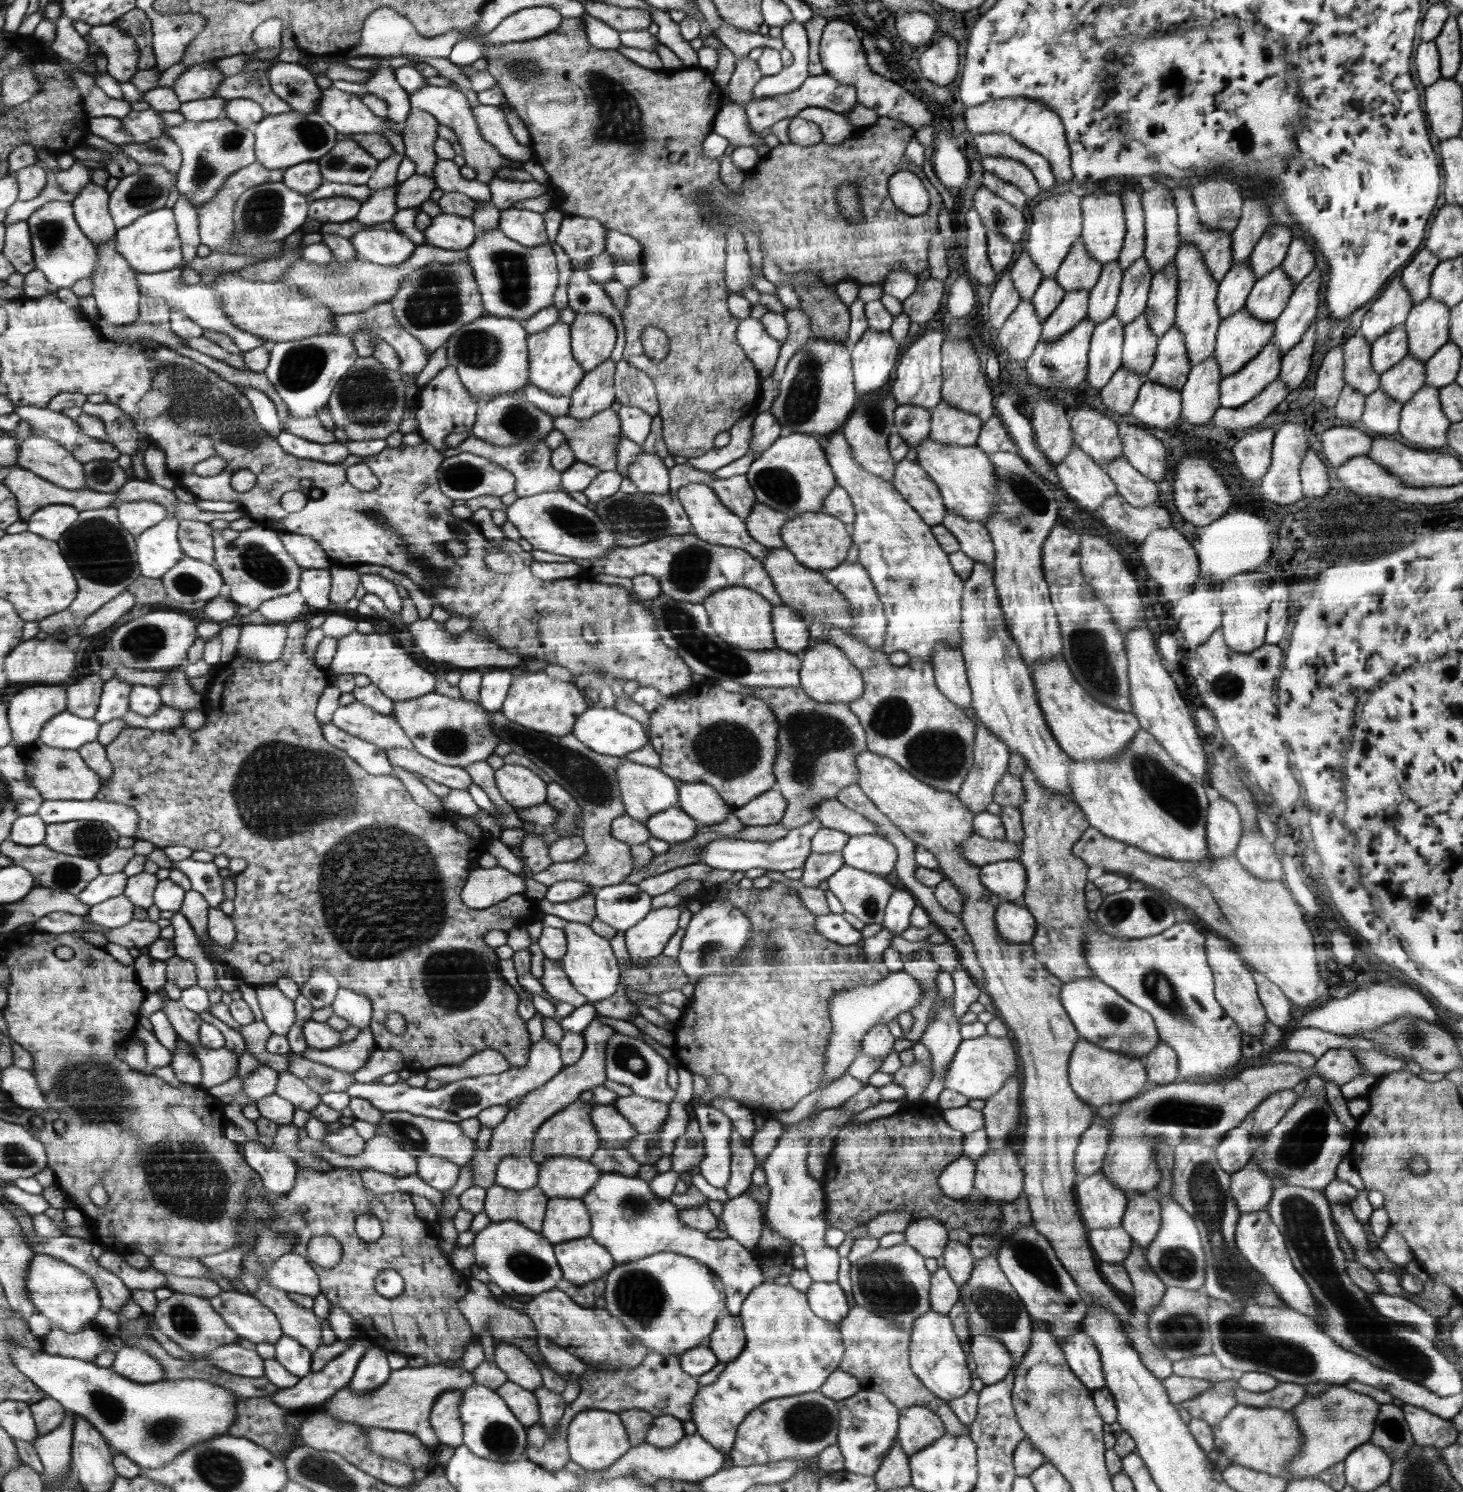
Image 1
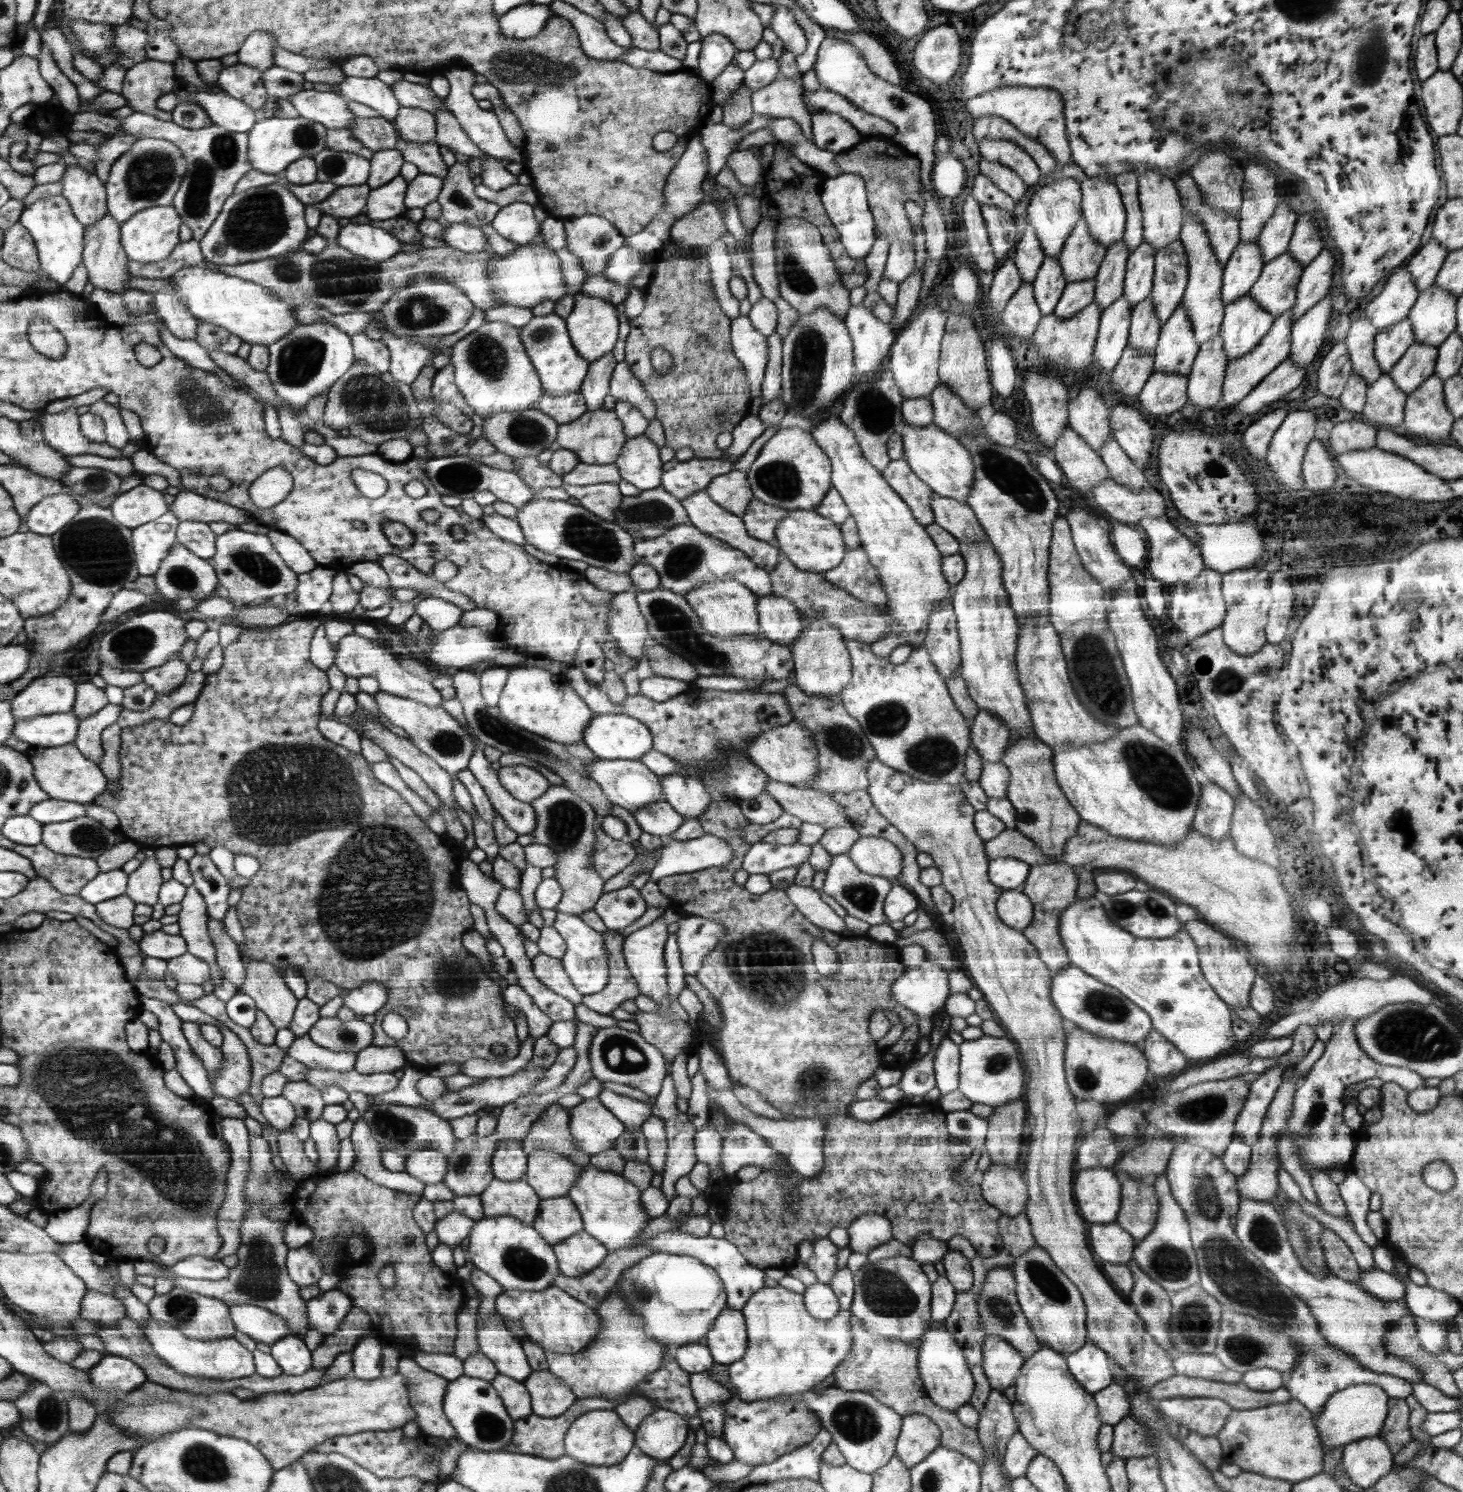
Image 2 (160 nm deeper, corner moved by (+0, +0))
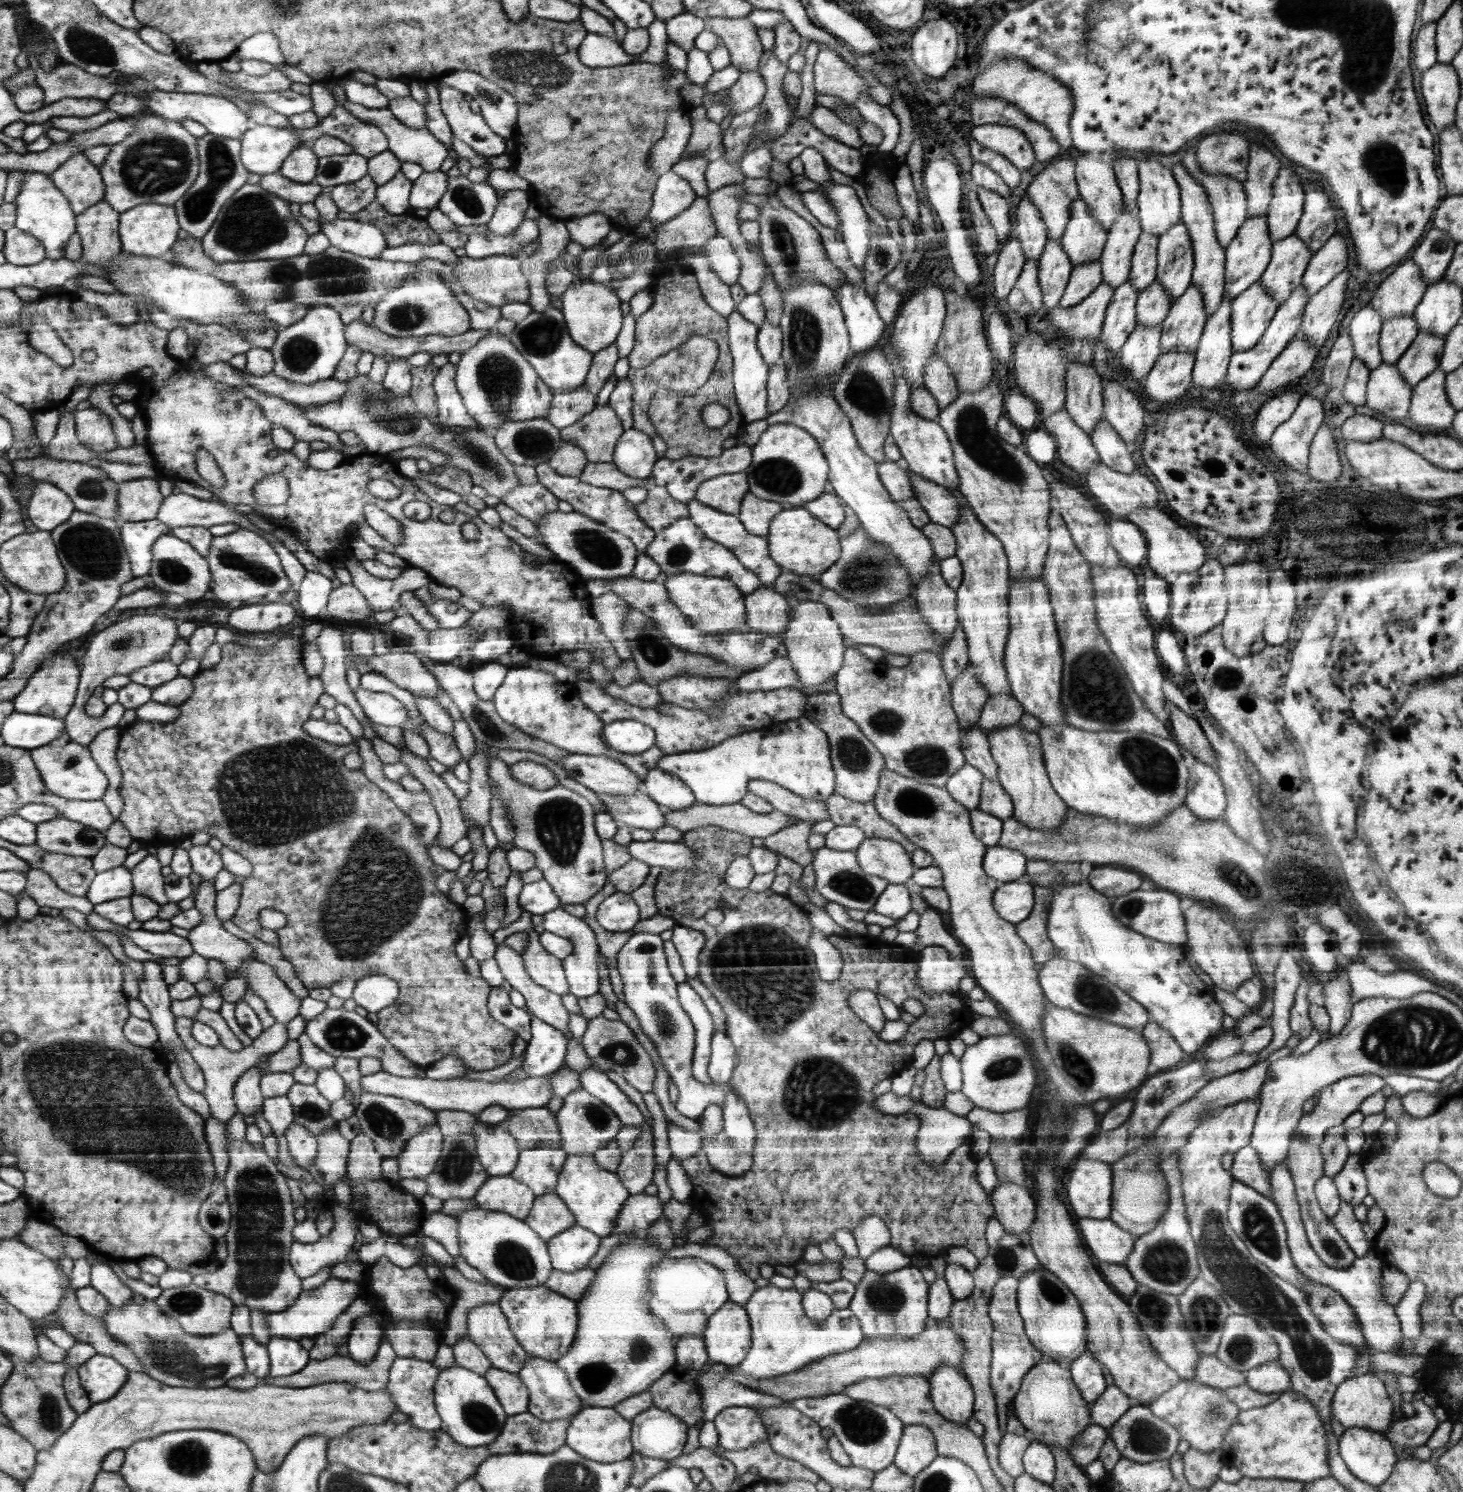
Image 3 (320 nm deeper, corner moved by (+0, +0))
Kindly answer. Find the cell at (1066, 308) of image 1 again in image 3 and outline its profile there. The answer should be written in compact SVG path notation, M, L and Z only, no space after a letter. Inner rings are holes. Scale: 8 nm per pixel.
M1099 260L1073 267L1073 273L1057 306L1068 308L1082 302L1102 282Z

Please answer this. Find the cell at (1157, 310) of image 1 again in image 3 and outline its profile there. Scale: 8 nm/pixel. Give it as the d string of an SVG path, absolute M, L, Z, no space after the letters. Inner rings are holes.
M1182 219L1159 236L1157 280L1171 296L1171 304L1191 285L1194 253Z

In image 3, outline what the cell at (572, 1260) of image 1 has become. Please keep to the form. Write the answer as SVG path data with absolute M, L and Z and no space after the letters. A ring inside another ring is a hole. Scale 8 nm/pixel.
M579 1224L560 1232L547 1240L554 1270L574 1272L586 1267L600 1243L601 1236Z

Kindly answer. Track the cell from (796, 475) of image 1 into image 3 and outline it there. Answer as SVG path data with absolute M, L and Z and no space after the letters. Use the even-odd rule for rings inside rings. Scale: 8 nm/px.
M791 423L768 426L758 443L751 447L754 462L746 469L747 481L750 492L762 498L762 500L775 501L789 507L803 507L804 504L812 503L824 494L827 484L830 483L830 465L827 463L826 453L822 446L811 436L806 429L799 428Z

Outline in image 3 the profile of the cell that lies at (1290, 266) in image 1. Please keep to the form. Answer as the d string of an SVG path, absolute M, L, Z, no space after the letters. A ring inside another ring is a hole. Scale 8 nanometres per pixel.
M1302 182L1305 201L1295 234L1314 254L1324 243L1336 234L1336 206L1329 194L1313 183Z

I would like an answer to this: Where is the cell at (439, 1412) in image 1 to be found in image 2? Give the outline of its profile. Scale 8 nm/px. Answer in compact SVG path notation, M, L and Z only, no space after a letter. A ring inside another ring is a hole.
M410 1355L399 1361L399 1372L408 1377L412 1407L418 1413L416 1424L426 1435L455 1438L455 1428L443 1411L444 1396L450 1381L428 1369L420 1368Z

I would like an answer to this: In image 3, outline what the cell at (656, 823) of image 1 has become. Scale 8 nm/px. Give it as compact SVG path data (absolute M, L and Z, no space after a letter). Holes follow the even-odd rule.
M636 791L634 795L597 793L607 813L620 825L654 831L665 826L664 808L652 798Z

